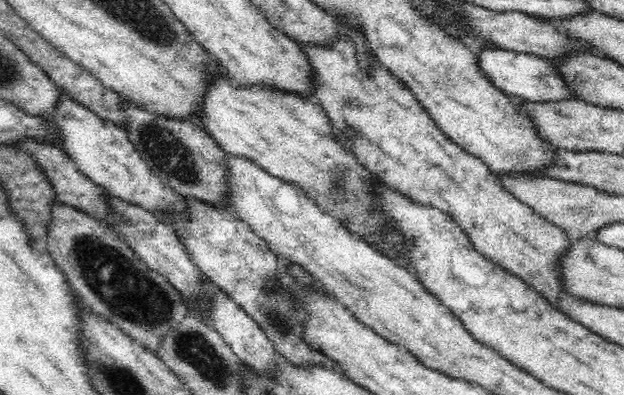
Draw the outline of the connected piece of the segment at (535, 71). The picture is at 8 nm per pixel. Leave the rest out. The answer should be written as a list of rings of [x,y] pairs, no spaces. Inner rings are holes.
[[[480,46],[477,54],[477,68],[493,85],[509,96],[525,98],[531,102],[547,102],[547,100],[561,100],[561,98],[574,98],[565,85],[563,76],[560,76],[553,65],[544,57],[536,54],[505,50],[503,48]]]

